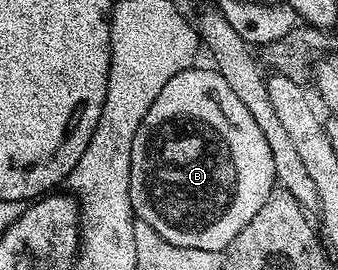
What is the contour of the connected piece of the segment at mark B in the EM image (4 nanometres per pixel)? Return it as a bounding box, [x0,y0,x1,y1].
[129,65,276,253]

